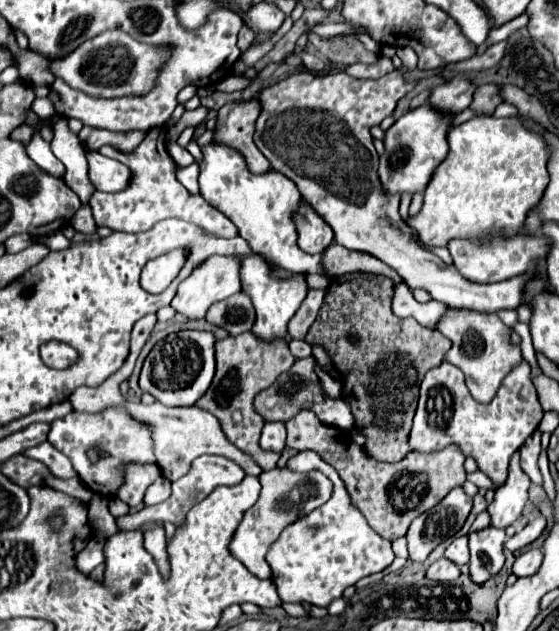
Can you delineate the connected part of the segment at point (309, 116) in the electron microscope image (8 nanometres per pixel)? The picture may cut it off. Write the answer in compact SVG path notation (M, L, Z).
M400 69L366 81L346 73L328 77L308 73L294 75L262 91L254 143L270 161L272 171L296 183L302 199L332 227L338 245L374 255L390 265L410 289L422 287L436 301L450 307L478 313L496 313L500 309L516 311L520 305L528 305L524 291L534 273L490 285L464 279L454 265L446 265L416 245L410 227L398 215L398 195L388 195L378 179L378 153L370 129L390 117L398 101L416 84L417 81L408 83Z

